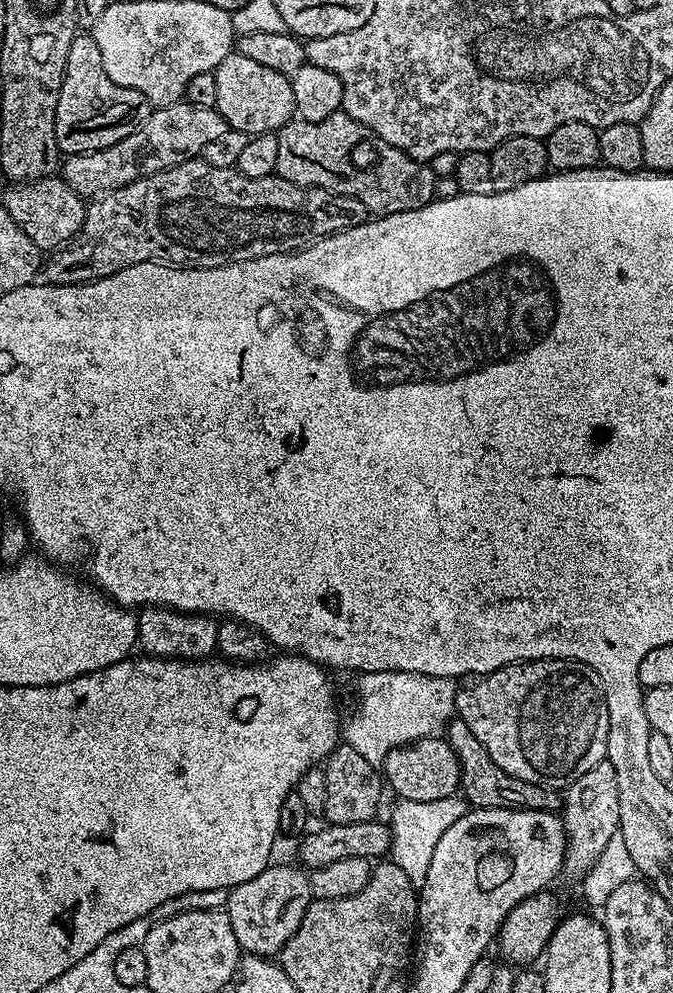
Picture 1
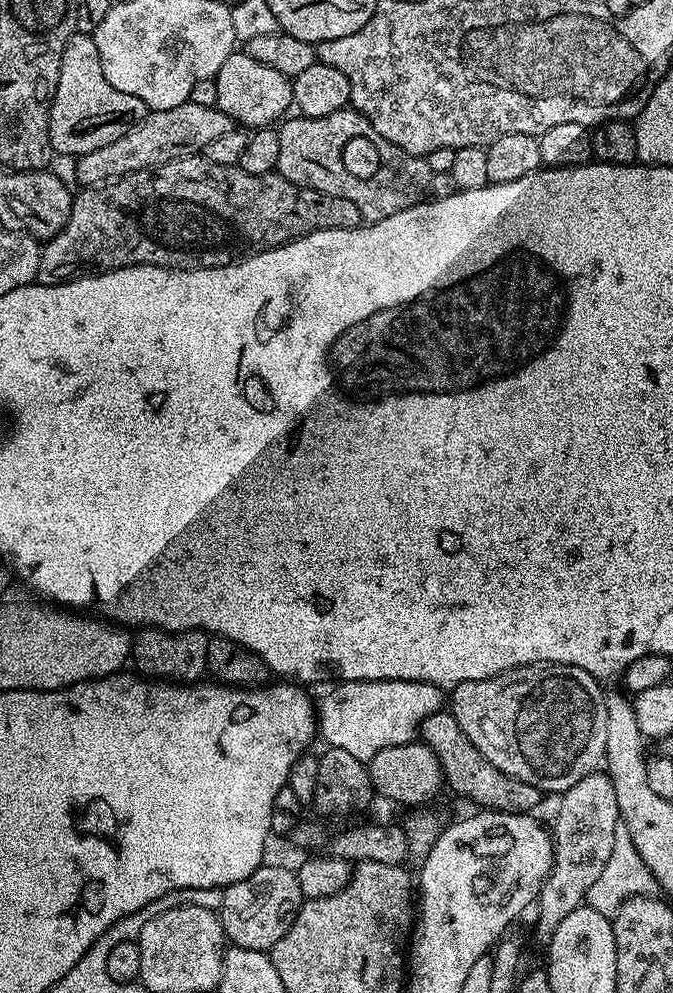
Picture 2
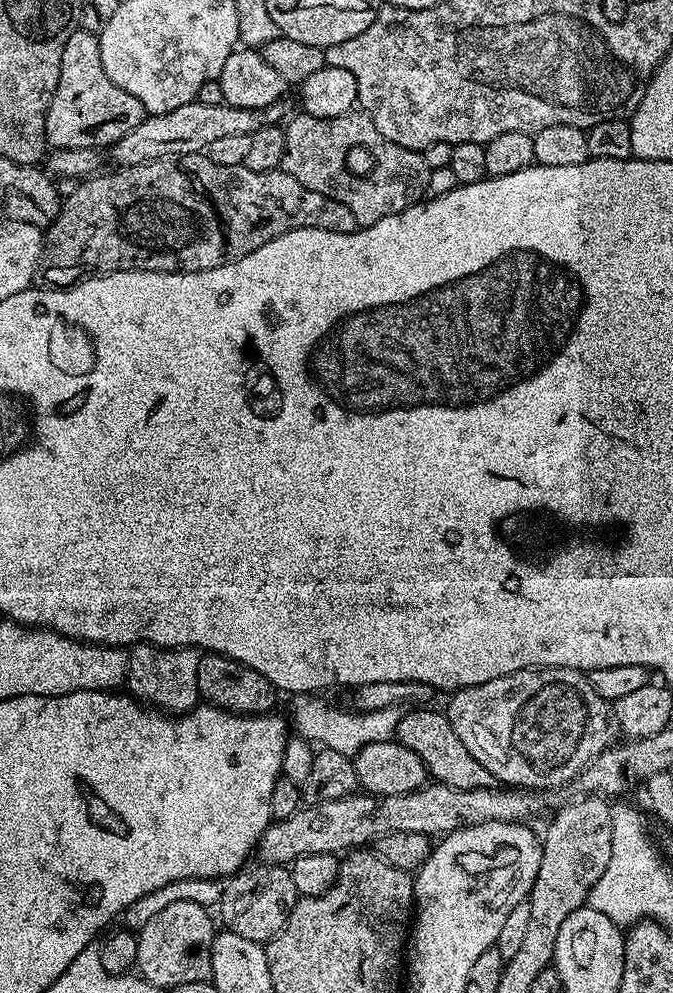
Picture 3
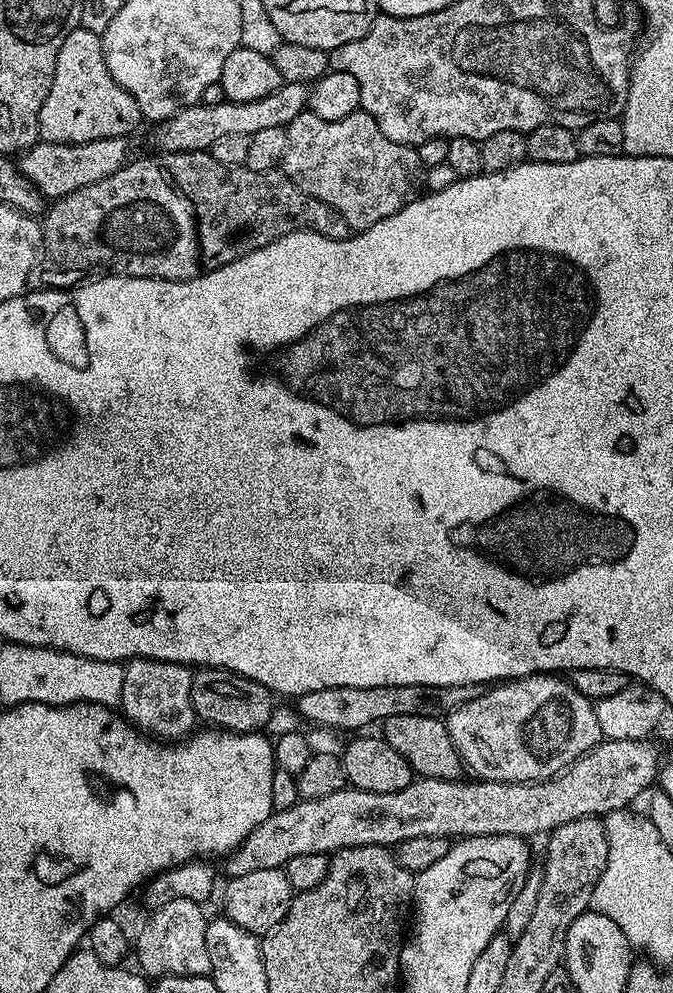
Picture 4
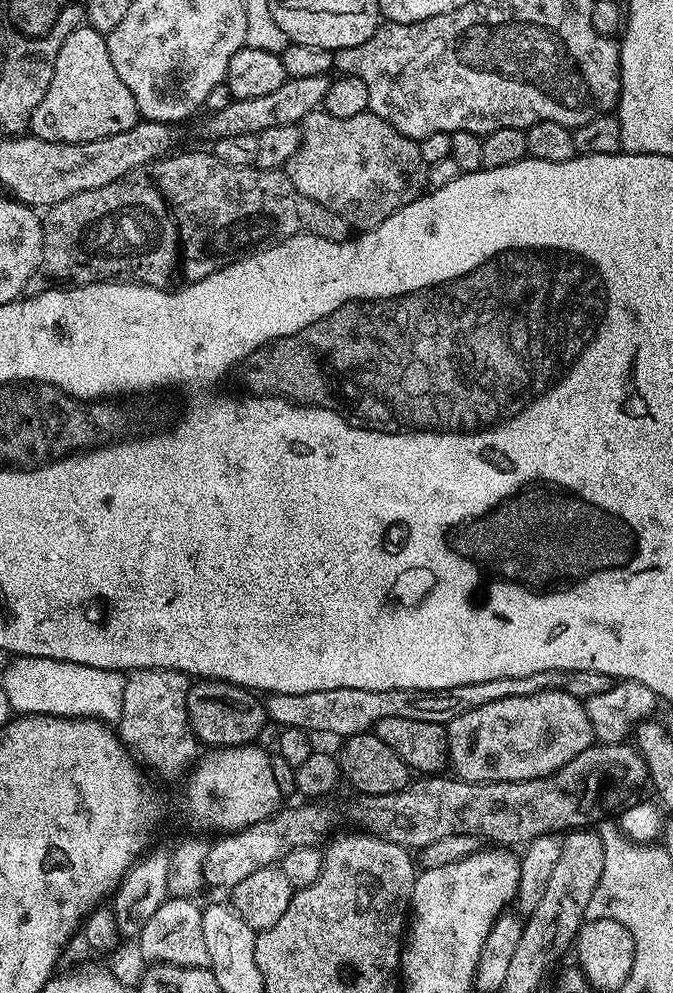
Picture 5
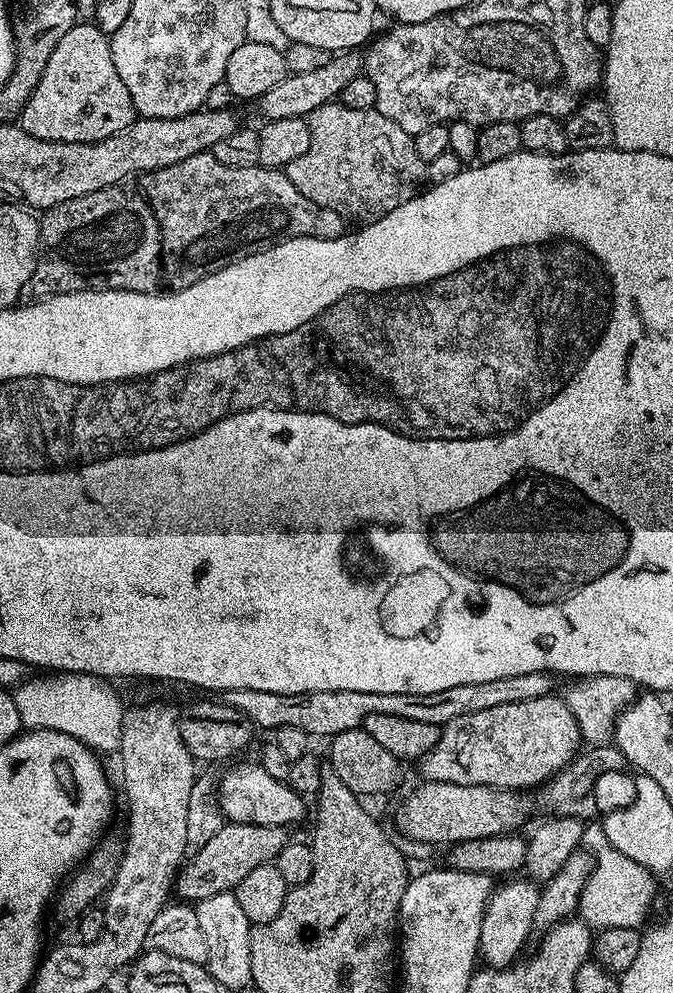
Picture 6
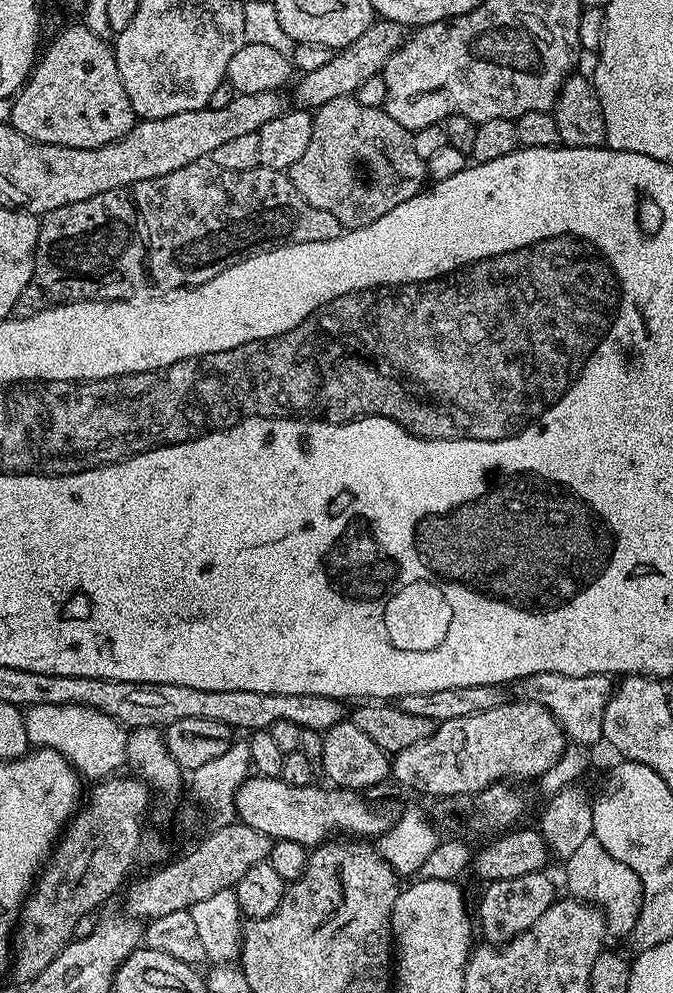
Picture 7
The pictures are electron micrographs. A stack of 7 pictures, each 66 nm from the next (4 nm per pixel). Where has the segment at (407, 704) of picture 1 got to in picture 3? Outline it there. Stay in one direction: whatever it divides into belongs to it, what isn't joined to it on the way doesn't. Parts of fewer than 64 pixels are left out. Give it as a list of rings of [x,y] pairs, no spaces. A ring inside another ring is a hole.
[[[296,694],[291,697],[292,716],[291,723],[301,737],[311,740],[317,745],[338,750],[338,754],[346,754],[355,757],[370,742],[382,742],[393,739],[396,735],[396,727],[400,721],[401,713],[396,708],[383,708],[366,712],[363,710],[349,710],[344,708],[328,708],[328,704],[316,694]],[[348,711],[348,712],[347,712]],[[296,723],[296,724],[295,724]]]

